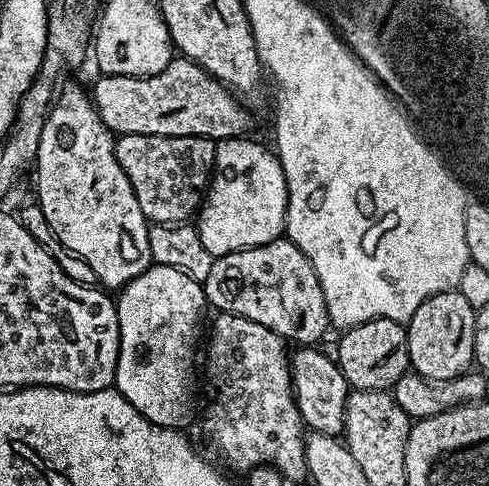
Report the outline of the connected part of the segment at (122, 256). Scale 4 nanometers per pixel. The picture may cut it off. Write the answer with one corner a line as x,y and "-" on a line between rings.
63,82
55,94
48,121
44,121
44,133
40,133
36,160
36,202
40,209
44,209
44,217
48,217
52,233
56,233
56,237
60,237
60,241
64,241
64,245
68,245
72,253
88,261
92,273
96,273
98,283
106,289
121,289
128,281
140,277
140,273
144,273
152,265
148,245
151,224
140,209
140,201
136,201
132,181
128,181
120,161
116,161
114,132
108,129
108,125
104,125
104,121
100,121
100,113
94,108
91,92
87,88
85,91
78,83
70,82

